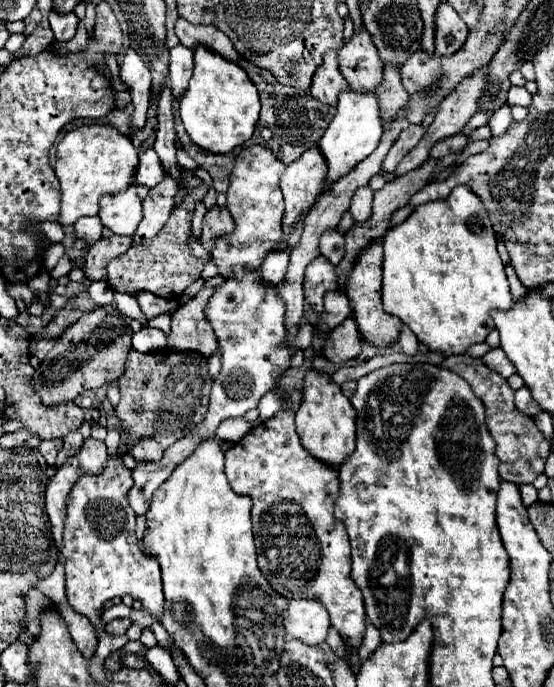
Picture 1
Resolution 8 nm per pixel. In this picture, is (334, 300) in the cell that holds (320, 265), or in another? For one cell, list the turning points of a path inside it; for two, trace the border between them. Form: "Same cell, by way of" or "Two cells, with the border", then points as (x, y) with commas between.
Two cells, with the border (322, 312), (324, 310), (324, 295), (328, 291), (335, 291), (339, 288)

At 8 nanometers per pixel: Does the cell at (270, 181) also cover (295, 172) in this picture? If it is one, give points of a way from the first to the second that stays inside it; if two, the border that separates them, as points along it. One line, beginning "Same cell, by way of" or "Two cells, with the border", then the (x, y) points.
Two cells, with the border (275, 248), (283, 235), (282, 219), (285, 203), (282, 190), (280, 189), (280, 181), (282, 175), (286, 172), (287, 164)

